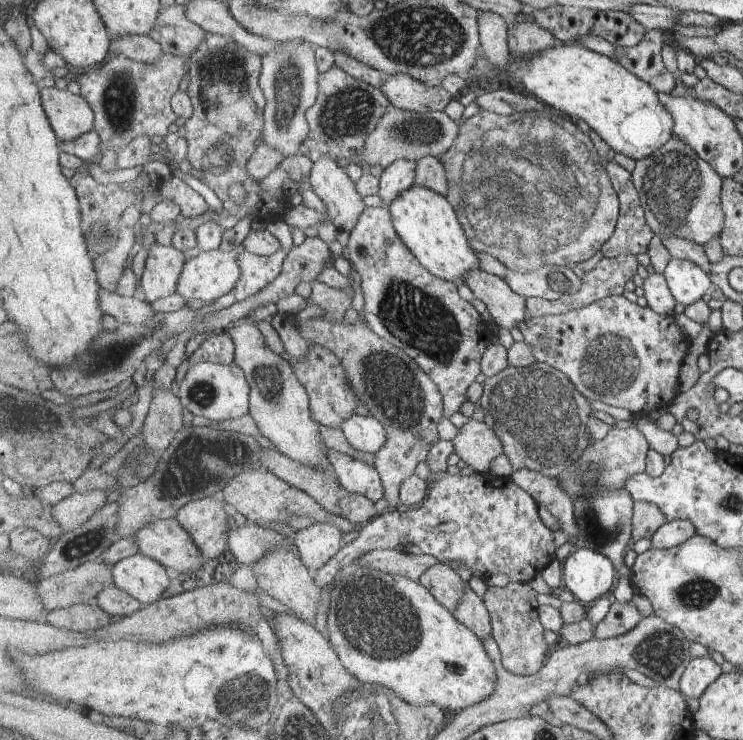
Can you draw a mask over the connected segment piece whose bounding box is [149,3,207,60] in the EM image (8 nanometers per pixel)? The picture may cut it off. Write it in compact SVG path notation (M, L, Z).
M173 3L162 8L149 36L161 44L165 53L189 60L197 46L203 44L206 33L187 18L183 5Z

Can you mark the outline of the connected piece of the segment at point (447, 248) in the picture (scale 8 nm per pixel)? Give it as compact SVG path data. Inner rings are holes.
M414 184L391 202L390 213L395 230L423 266L449 282L464 282L467 274L481 268L481 260L471 248L470 238L458 219L450 199L427 186Z

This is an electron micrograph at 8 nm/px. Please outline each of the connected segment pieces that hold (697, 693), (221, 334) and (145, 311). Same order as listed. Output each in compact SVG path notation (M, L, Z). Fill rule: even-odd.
M712 655L693 658L680 681L680 691L687 698L700 699L705 690L719 678L722 666Z
M225 328L218 329L205 337L205 340L191 354L190 365L212 362L231 365L235 360L235 344Z
M102 291L99 294L99 302L103 312L115 318L120 324L133 324L141 326L145 324L156 310L153 310L151 303L143 302L135 297L124 297L118 292L109 293Z

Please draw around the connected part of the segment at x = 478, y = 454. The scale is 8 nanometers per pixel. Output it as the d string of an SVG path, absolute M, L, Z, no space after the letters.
M472 416L459 429L454 440L454 452L473 468L475 474L489 472L493 458L506 454L498 434L485 421L479 422Z

